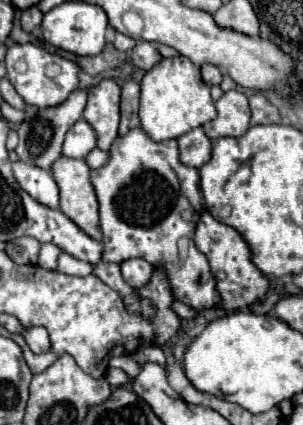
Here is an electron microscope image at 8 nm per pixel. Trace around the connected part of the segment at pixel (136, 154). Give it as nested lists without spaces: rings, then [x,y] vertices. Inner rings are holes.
[[[142,127],[130,129],[126,137],[118,137],[112,143],[108,163],[92,171],[92,185],[100,203],[104,261],[122,263],[140,255],[166,273],[174,299],[196,311],[206,311],[220,303],[208,259],[192,241],[196,221],[204,209],[200,175],[198,169],[180,163],[176,139],[156,143]],[[180,239],[190,241],[186,259],[178,257]]]

